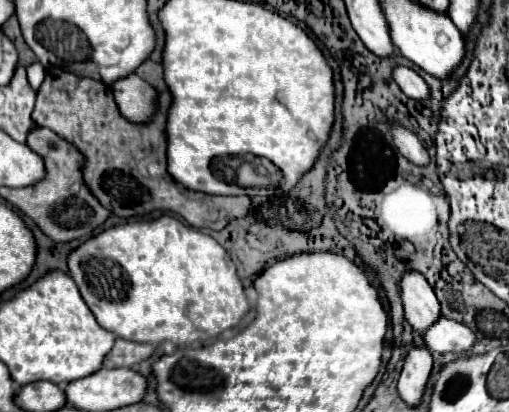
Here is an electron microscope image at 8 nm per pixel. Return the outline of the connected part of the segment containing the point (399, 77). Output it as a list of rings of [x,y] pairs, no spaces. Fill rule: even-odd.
[[[396,64],[392,68],[392,78],[394,82],[402,88],[402,92],[414,100],[422,100],[422,98],[428,98],[430,96],[430,88],[428,84],[424,82],[422,76],[418,76],[412,68],[408,66],[400,66]]]

